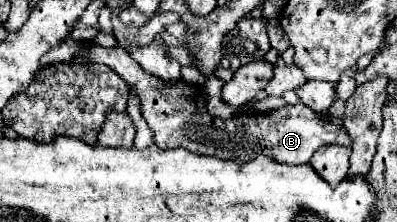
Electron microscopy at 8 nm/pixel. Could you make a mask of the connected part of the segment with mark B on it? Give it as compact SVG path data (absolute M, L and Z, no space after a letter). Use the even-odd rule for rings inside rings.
M116 45L112 49L106 47L90 47L80 51L76 57L86 57L90 63L104 63L112 71L116 71L130 87L136 89L142 103L142 115L154 133L154 143L160 149L176 149L184 147L198 155L212 155L218 159L230 159L236 163L248 163L260 155L272 157L280 163L290 165L304 165L310 161L314 151L322 145L344 145L352 147L352 139L344 127L334 125L332 121L324 119L322 115L314 113L310 107L286 105L272 113L242 113L234 115L232 119L214 119L206 113L206 101L200 87L190 83L178 83L174 89L164 89L158 79L148 79L130 53ZM198 129L202 129L198 133Z

